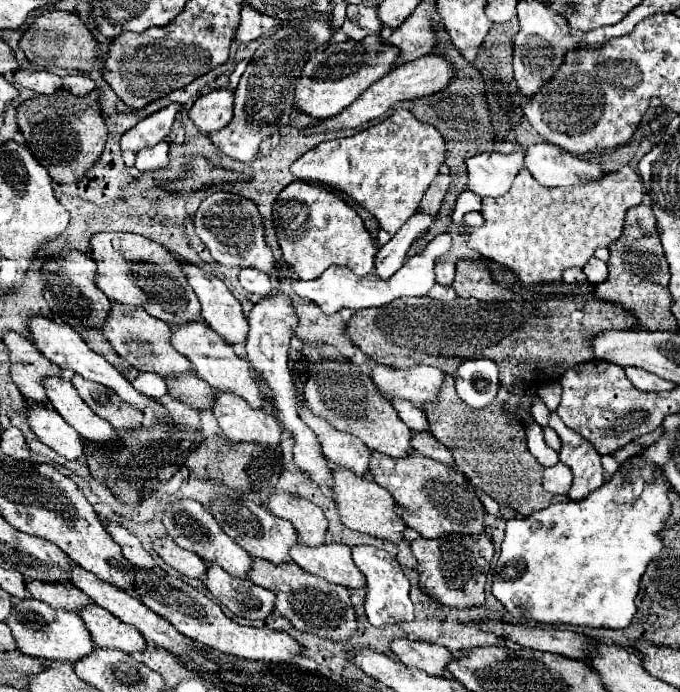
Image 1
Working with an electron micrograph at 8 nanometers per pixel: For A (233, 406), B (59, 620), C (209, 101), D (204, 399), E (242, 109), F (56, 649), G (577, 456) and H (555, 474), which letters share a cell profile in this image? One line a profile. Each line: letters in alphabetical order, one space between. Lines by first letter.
A
B F
C
D
E
G
H

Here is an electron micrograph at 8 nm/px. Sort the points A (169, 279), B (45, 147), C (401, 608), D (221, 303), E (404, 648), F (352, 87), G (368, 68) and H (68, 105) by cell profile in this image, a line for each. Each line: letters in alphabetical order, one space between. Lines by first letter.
A
B H
C
D
E
F G

